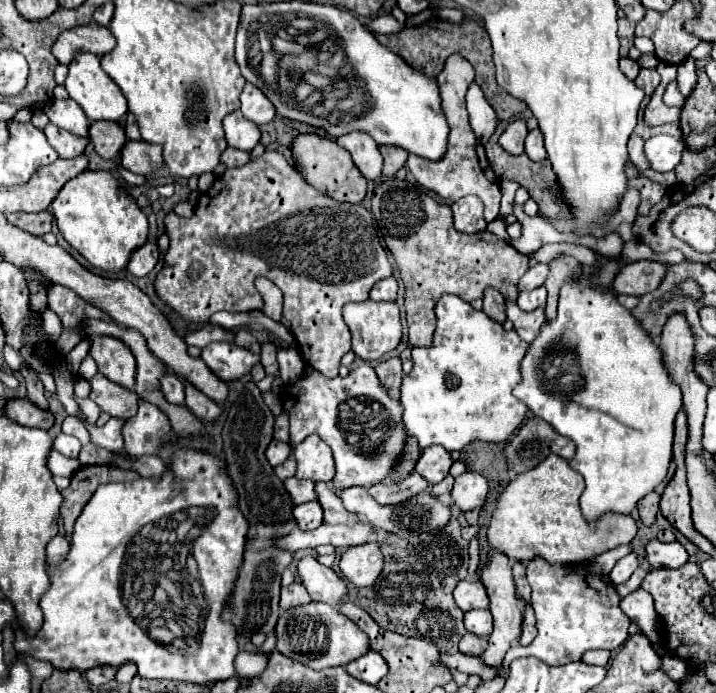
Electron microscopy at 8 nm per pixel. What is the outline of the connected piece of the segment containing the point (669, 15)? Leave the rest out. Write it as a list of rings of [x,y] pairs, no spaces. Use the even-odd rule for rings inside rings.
[[[676,2],[668,12],[654,12],[654,10],[648,10],[644,20],[636,24],[636,36],[646,36],[654,42],[656,46],[656,56],[662,60],[662,62],[668,62],[668,64],[680,64],[682,60],[686,60],[690,56],[690,52],[698,46],[698,38],[696,36],[690,36],[688,32],[684,32],[682,24],[684,20],[690,20],[694,18],[696,12],[694,12],[694,6],[692,2]]]

